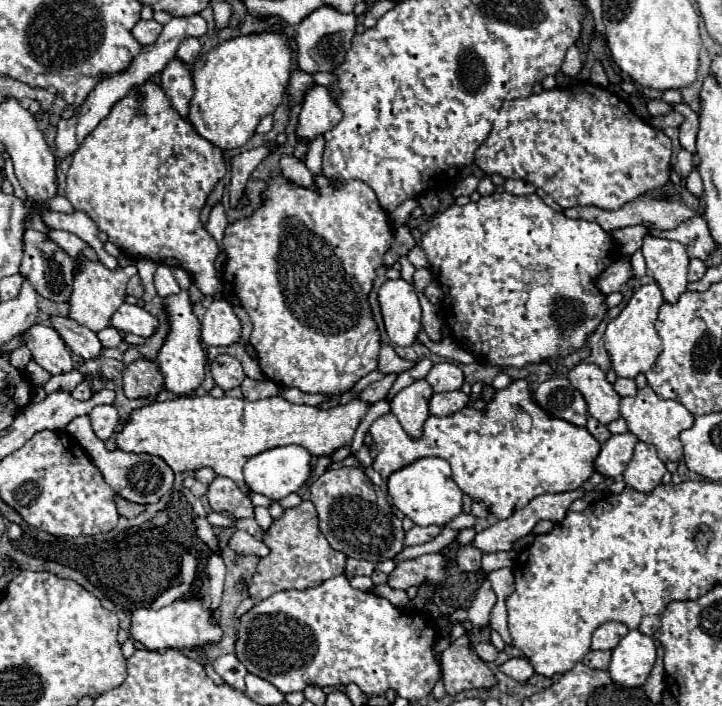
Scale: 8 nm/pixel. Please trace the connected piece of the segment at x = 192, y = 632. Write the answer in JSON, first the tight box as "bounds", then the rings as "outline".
{"bounds":[130,598,222,650],"outline":[[[182,598],[160,610],[136,608],[132,612],[130,638],[134,642],[144,644],[148,650],[166,650],[166,648],[190,650],[192,646],[198,646],[198,644],[208,646],[212,642],[218,642],[222,638],[222,630],[212,624],[212,614],[208,610],[204,610],[202,600],[198,600],[198,598],[184,600]]]}

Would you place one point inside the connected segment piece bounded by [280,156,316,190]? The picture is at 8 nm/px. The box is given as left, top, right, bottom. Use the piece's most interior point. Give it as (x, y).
(296, 171)

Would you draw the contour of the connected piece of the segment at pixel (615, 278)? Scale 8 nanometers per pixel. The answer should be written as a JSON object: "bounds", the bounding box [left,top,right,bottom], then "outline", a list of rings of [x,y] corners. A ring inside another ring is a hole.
{"bounds":[596,260,632,296],"outline":[[[616,260],[614,264],[610,264],[598,278],[596,278],[596,286],[598,290],[608,296],[612,292],[620,292],[622,286],[628,282],[628,278],[632,278],[632,268],[630,262],[624,260]]]}

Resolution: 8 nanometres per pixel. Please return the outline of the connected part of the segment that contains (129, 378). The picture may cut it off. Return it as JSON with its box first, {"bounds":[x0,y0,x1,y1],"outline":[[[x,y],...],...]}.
{"bounds":[122,358,164,398],"outline":[[[138,358],[124,368],[122,374],[126,398],[154,398],[164,390],[164,376],[150,358]]]}

